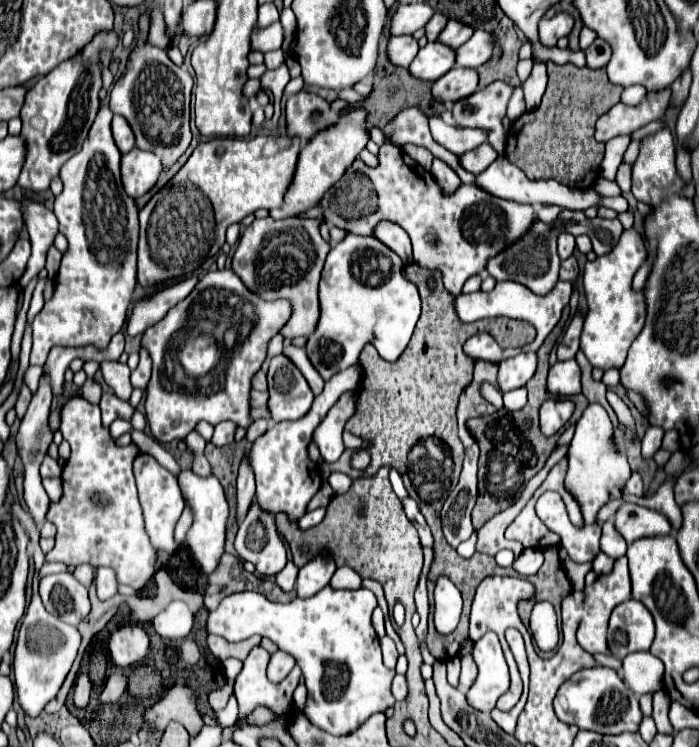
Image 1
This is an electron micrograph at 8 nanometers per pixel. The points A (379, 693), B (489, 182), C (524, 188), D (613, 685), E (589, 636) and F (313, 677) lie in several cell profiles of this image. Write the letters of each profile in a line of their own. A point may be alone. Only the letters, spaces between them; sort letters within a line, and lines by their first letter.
A F
B C
D
E

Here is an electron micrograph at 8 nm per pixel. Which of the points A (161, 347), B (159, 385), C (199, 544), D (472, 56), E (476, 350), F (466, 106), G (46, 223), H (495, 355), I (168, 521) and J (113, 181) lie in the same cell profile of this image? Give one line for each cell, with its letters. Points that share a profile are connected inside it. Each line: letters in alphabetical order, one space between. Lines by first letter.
A B
C
D
E H
F
G
I
J

